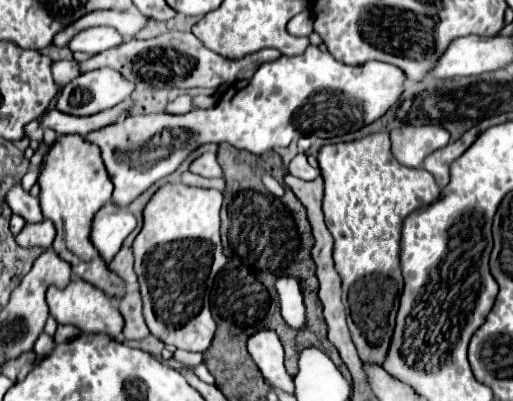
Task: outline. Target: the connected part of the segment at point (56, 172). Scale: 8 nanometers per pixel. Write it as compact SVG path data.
M64 135L58 137L54 143L48 161L42 167L42 173L38 177L40 183L40 205L46 219L50 219L56 225L56 239L52 247L56 253L72 265L72 271L100 287L110 297L118 299L126 293L126 283L116 277L116 273L110 271L106 261L102 261L98 249L90 241L90 229L92 229L92 217L98 213L102 205L106 205L112 197L112 181L108 177L108 171L104 169L104 163L100 159L100 149L88 141L84 141L80 135Z

